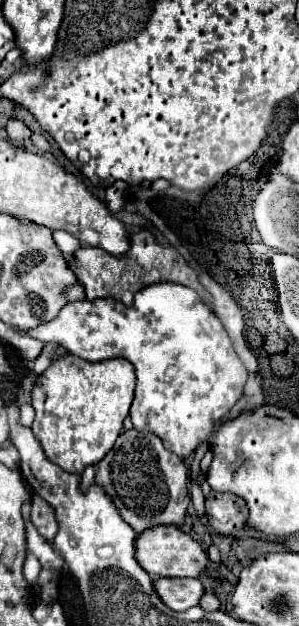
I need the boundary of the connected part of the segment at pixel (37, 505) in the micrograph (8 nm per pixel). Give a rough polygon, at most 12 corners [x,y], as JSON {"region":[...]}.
{"region":[[32,496],[32,524],[48,542],[58,532],[54,508]]}

